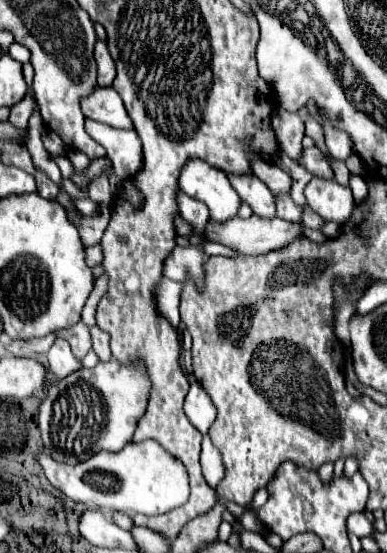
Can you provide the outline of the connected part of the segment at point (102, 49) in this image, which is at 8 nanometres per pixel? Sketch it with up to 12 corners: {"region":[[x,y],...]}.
{"region":[[104,41],[96,43],[98,85],[108,87],[116,77],[116,65]]}

